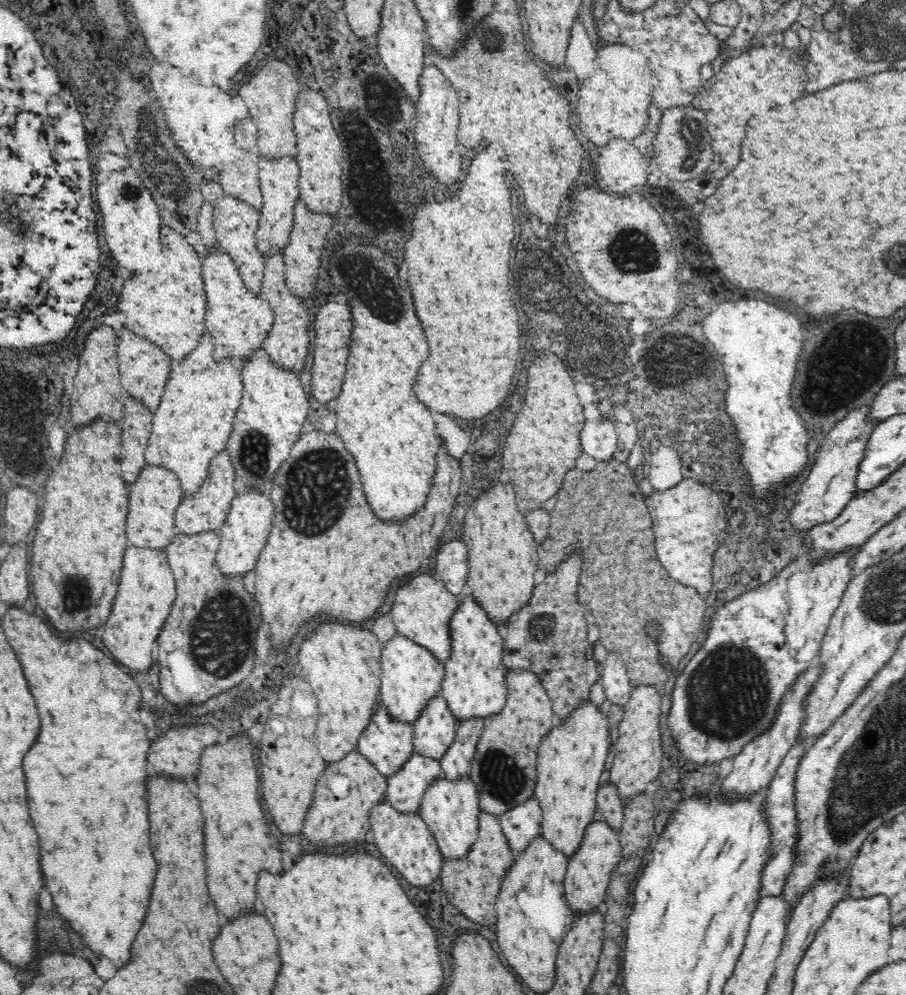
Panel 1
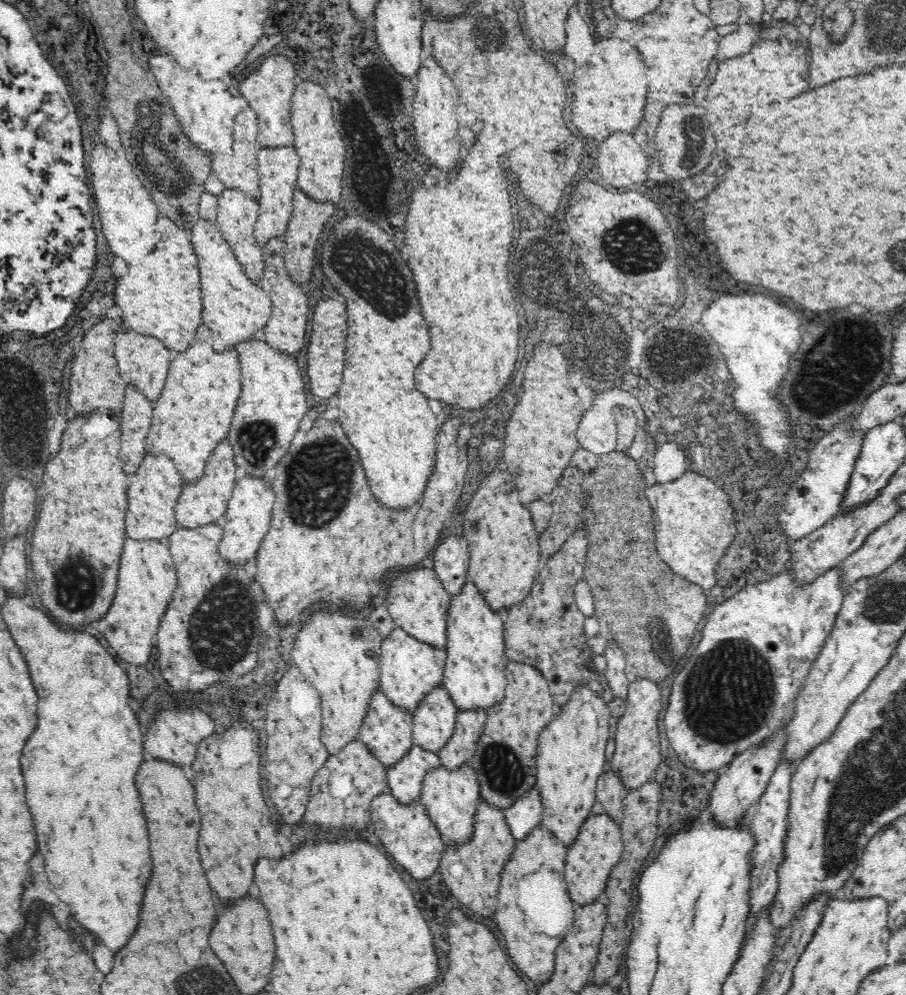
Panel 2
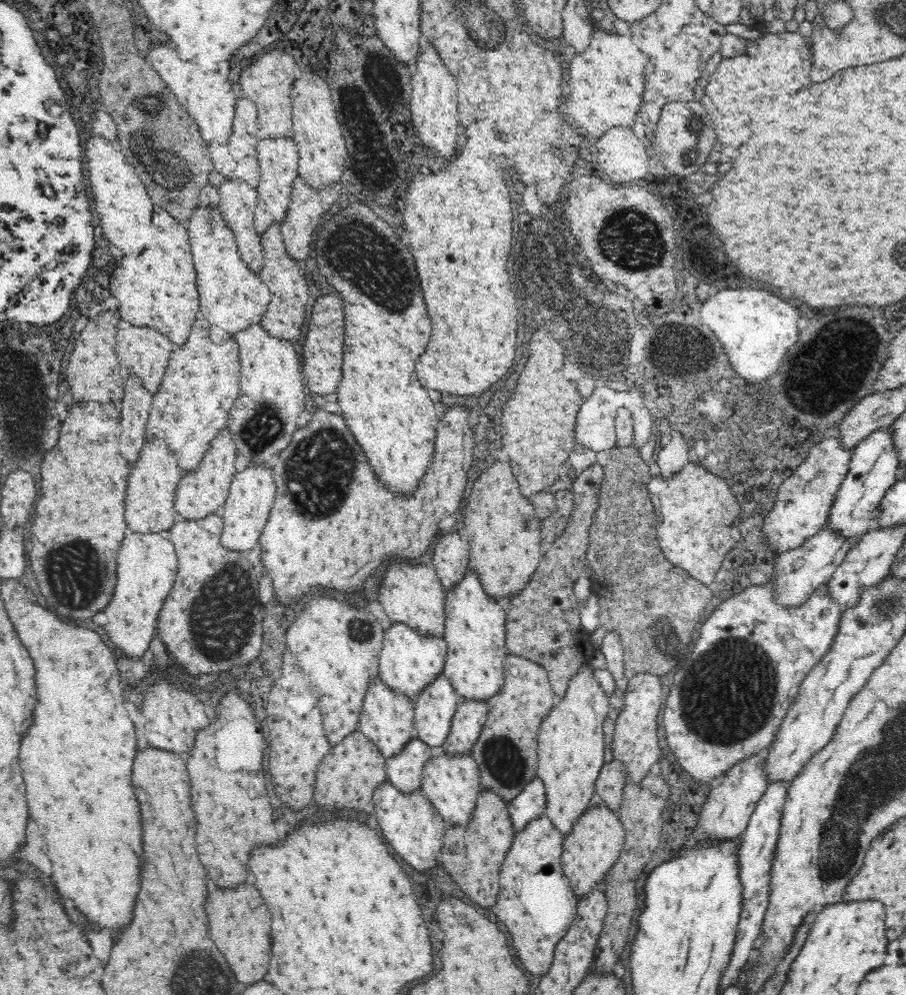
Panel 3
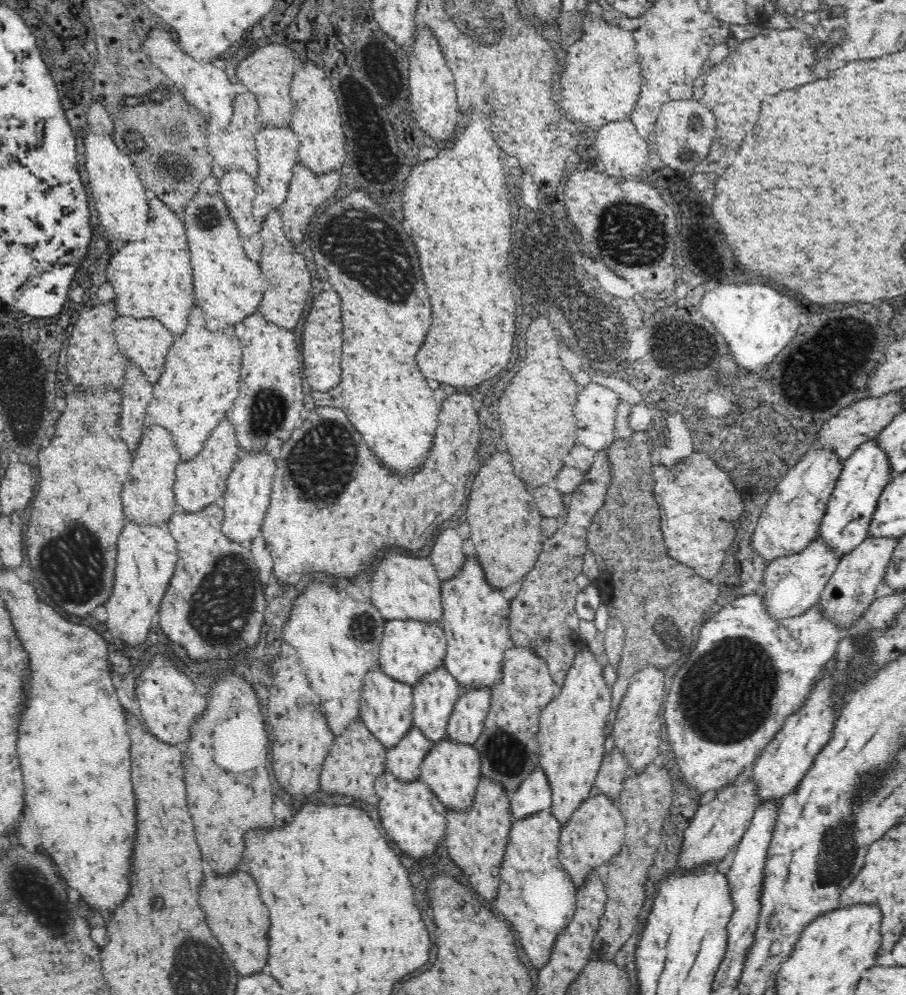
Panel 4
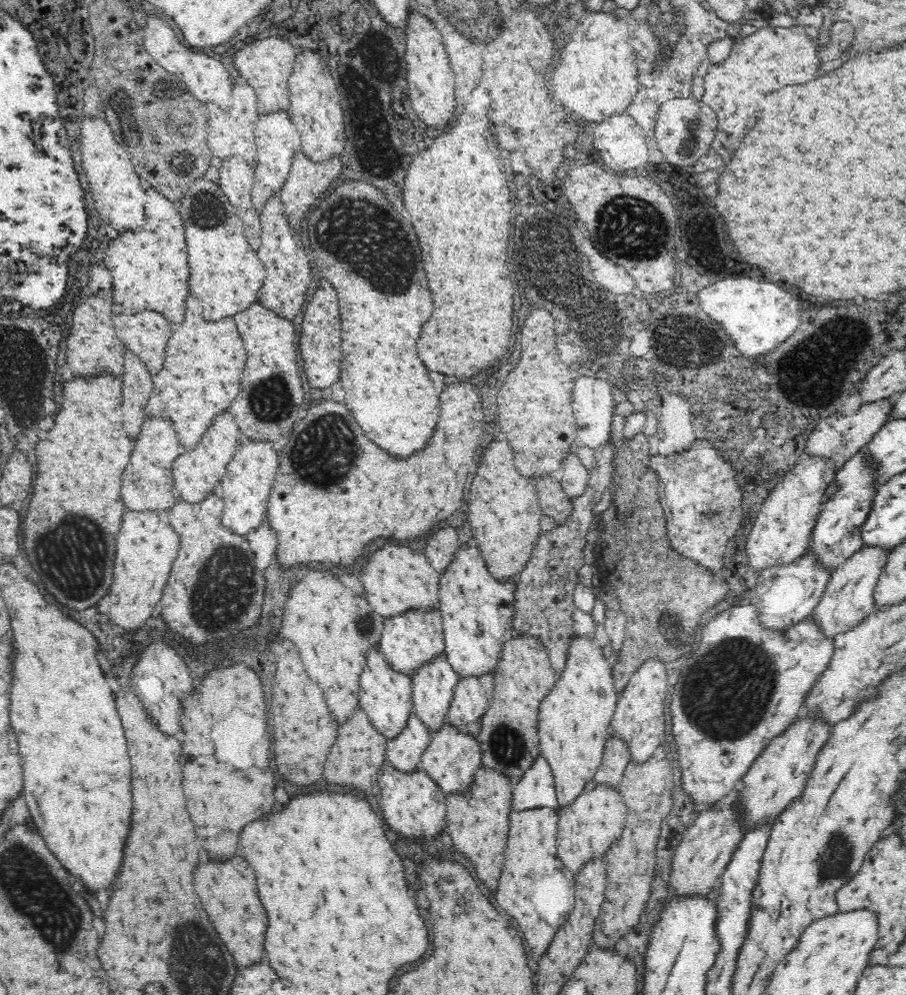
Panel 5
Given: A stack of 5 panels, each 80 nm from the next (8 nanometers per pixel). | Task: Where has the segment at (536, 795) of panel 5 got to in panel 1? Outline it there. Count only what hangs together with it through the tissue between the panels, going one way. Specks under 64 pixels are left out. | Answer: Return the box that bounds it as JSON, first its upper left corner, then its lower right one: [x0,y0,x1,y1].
[498,798,542,851]

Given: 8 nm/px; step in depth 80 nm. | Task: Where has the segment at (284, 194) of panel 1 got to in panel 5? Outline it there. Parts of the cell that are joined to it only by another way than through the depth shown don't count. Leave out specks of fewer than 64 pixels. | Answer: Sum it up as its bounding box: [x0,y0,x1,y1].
[252,110,300,210]

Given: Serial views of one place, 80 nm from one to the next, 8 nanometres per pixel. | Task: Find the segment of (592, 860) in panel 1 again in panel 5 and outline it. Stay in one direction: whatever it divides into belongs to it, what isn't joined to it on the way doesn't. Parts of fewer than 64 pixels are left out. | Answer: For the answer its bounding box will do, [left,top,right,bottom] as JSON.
[557,782,627,872]

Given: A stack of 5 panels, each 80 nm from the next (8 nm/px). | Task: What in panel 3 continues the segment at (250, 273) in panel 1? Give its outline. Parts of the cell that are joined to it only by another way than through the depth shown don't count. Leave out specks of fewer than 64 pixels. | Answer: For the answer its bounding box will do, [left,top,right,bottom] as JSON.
[218,178,265,273]

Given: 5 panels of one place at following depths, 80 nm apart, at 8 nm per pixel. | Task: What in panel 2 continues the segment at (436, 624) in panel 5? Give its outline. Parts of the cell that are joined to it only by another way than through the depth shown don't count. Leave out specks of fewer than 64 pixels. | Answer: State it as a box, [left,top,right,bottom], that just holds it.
[379,625,446,714]

